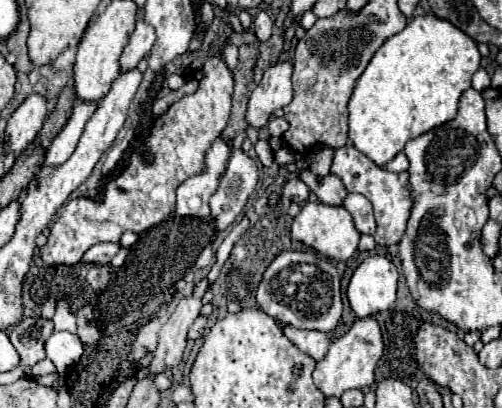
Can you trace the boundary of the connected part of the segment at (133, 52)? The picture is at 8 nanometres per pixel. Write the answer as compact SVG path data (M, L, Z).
M137 21L135 31L129 39L129 45L123 49L121 55L121 71L129 71L133 69L153 47L155 43L155 29L151 29L151 25L147 25L145 21Z

